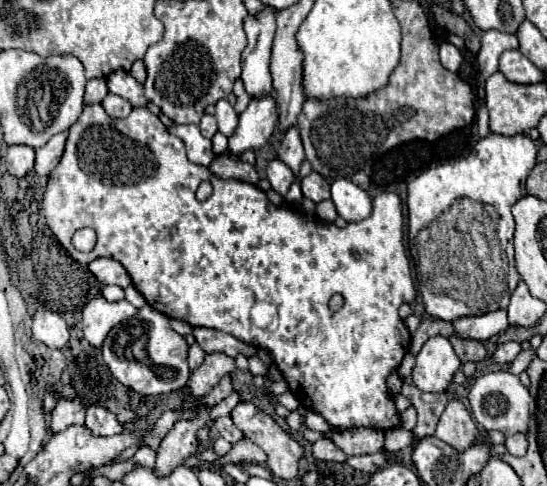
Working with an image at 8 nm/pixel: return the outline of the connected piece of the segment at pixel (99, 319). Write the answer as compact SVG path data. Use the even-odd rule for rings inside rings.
M98 293L86 307L82 315L82 333L84 339L90 343L90 347L100 347L110 333L110 329L130 317L134 317L138 309L130 305L128 301L108 303Z

